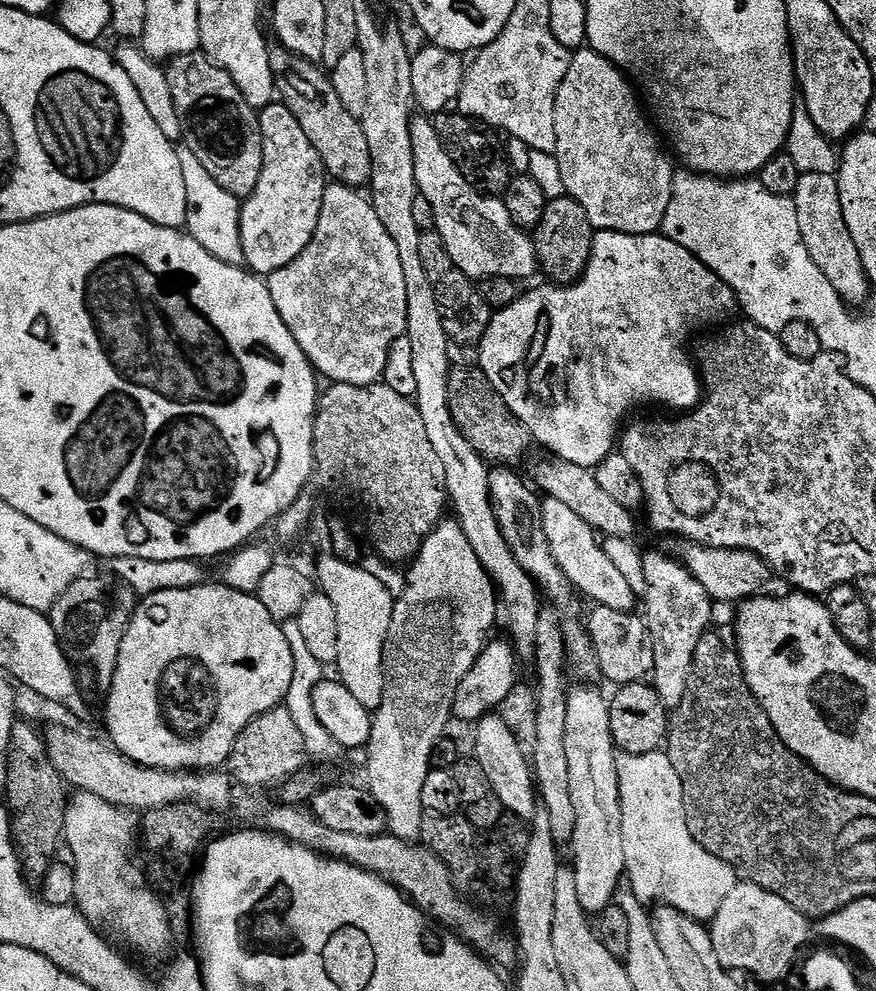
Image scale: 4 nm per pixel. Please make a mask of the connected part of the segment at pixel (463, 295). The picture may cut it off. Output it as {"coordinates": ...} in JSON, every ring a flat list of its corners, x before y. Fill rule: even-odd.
{"coordinates":[[436,231,422,232,420,234,418,255,421,256,422,266,430,278,430,286,434,286,434,299,438,301,438,314,442,314,442,330,446,330,449,341,451,341,455,347,457,344,460,348,475,349,490,326,490,322,492,321,492,317,494,315,493,308,491,308,482,298,480,289,473,280,466,274,462,274,462,270,458,270,456,263,448,257,446,246]]}

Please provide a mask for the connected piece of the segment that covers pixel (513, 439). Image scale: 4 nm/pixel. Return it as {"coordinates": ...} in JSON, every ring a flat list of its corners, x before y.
{"coordinates":[[453,367,448,374,448,393,452,420,458,426,462,438,470,442,477,454,496,466,517,466,516,464,523,462,524,455,528,452,528,444,530,445,528,430,505,406,480,367]]}

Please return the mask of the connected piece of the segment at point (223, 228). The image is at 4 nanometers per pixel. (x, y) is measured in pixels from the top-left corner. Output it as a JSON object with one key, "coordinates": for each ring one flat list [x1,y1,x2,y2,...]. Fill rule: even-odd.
{"coordinates":[[180,146,176,148,176,153,182,166,182,178,186,178,186,198,188,199,188,222,187,231,207,252,214,254,227,264,240,266,244,264,244,255,242,254,242,238,240,237,240,206,241,201,235,196,231,196,190,154,190,150]]}

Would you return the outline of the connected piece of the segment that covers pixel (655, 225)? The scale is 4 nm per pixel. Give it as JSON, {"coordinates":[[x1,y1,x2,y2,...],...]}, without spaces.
{"coordinates":[[587,46,579,49,572,56,566,78,562,78,562,86,558,86,554,106,554,155,562,170,565,193,573,196,578,206,586,210,586,218,590,218,593,229,631,236,651,236,664,227,666,210,672,201,674,167,668,161,669,153,660,149,660,144,644,117,645,109,642,104,640,109,636,96,638,97,637,89,615,64]]}

